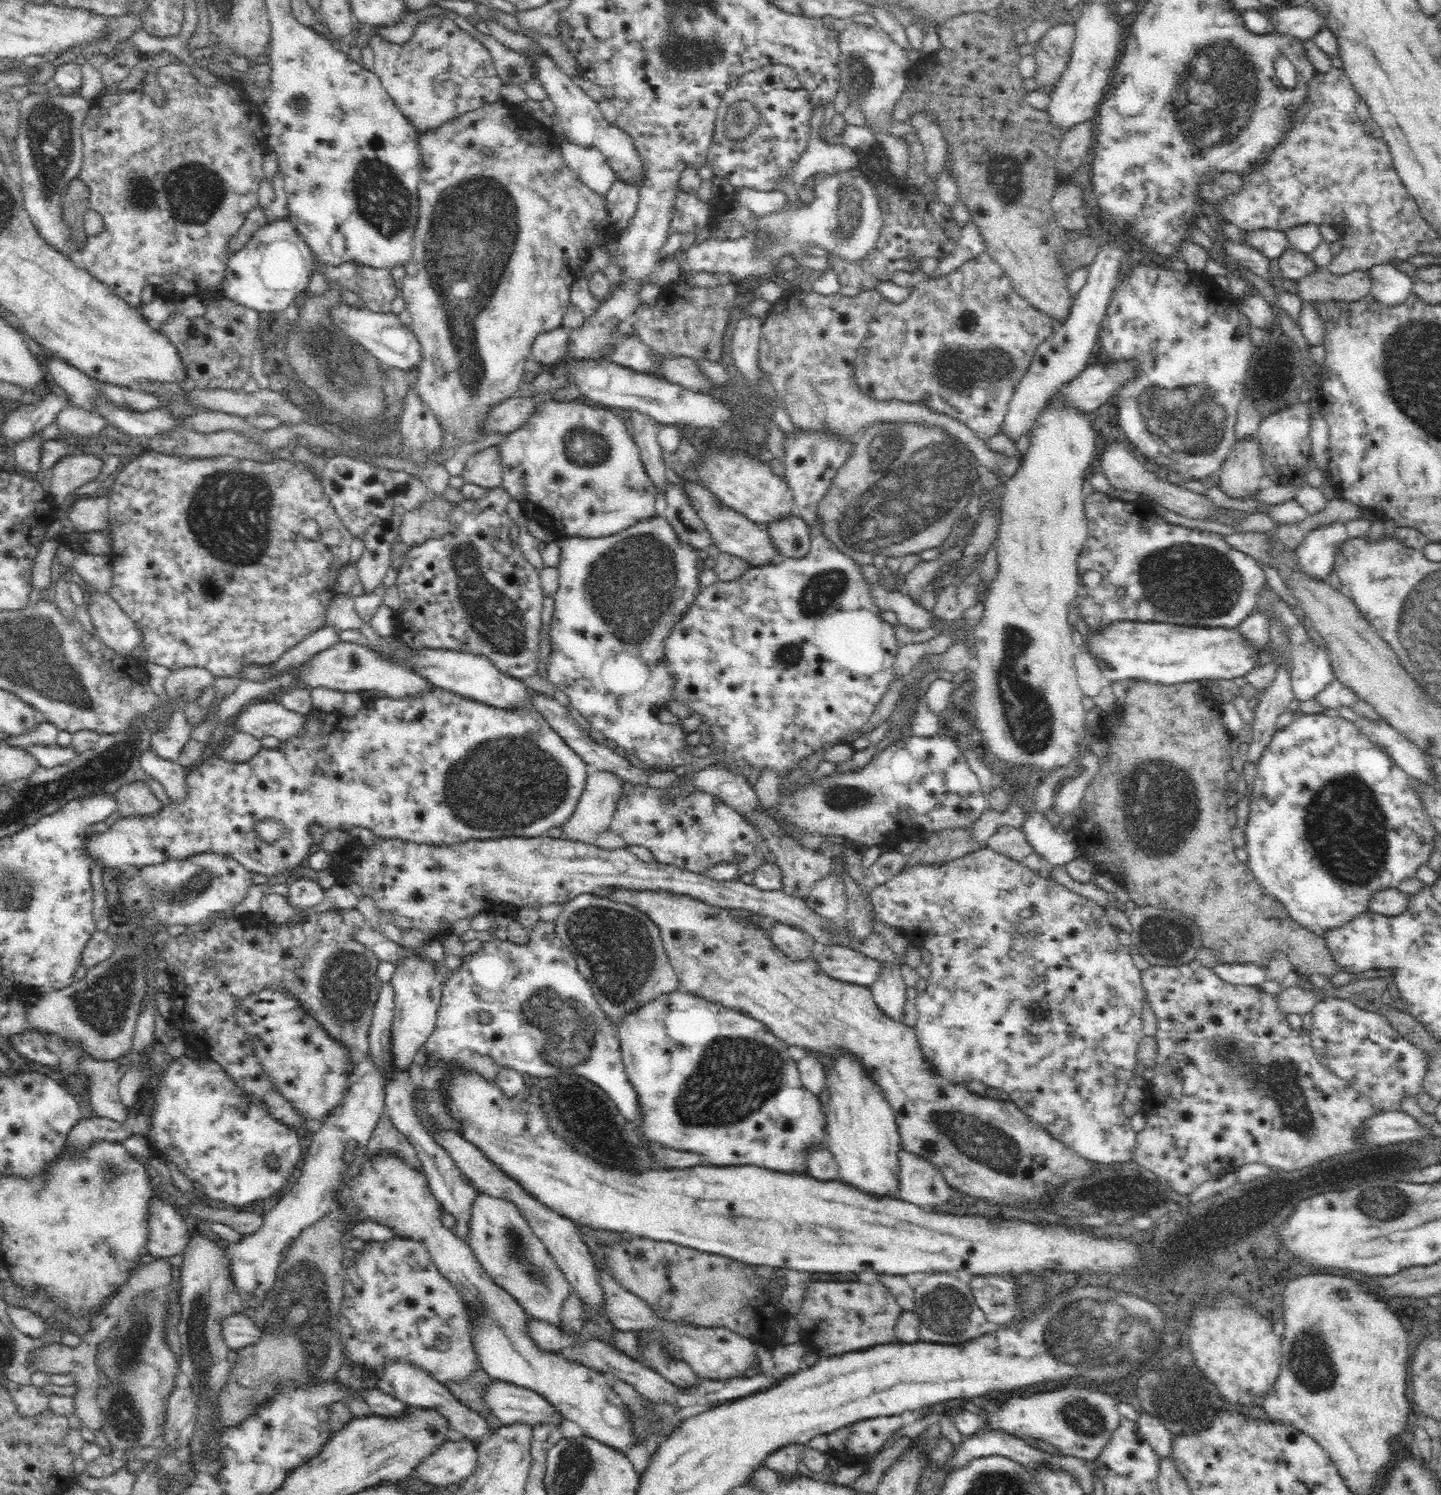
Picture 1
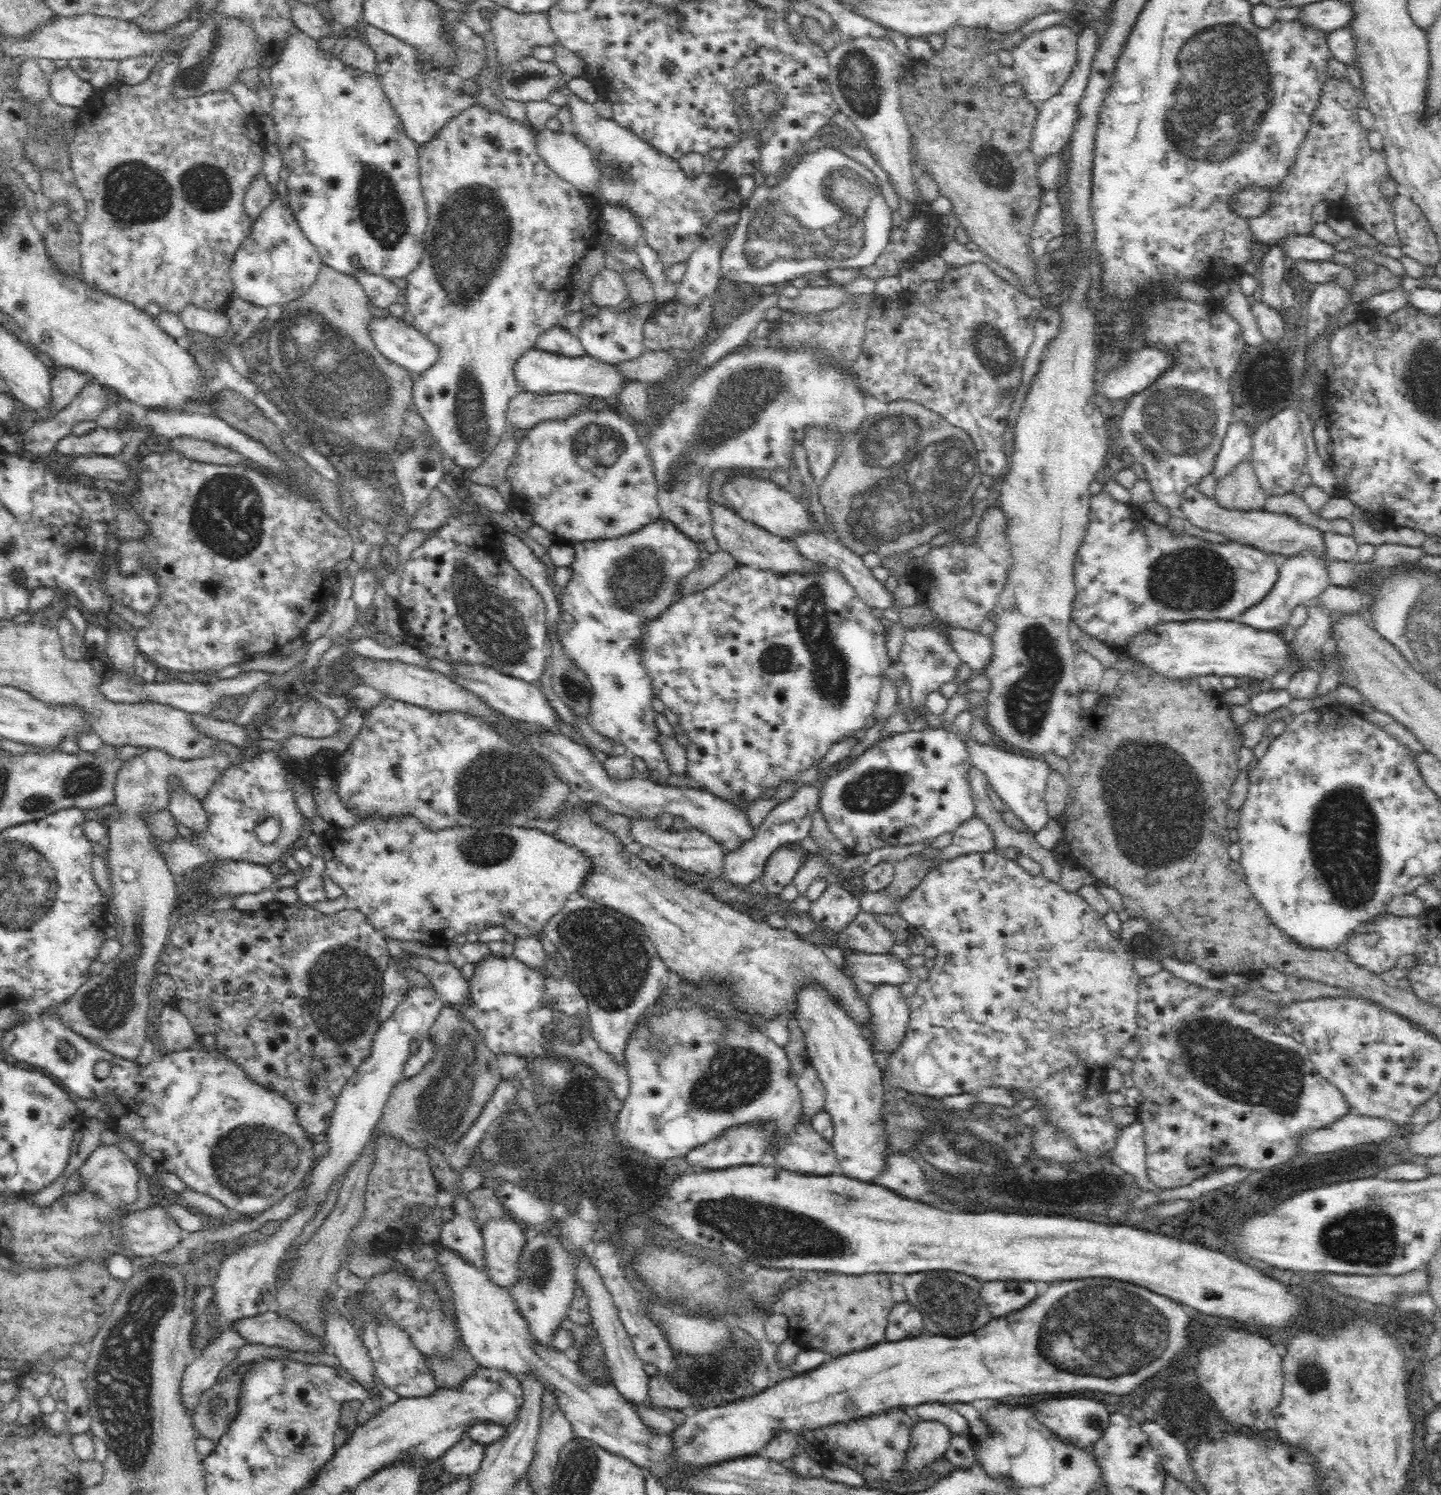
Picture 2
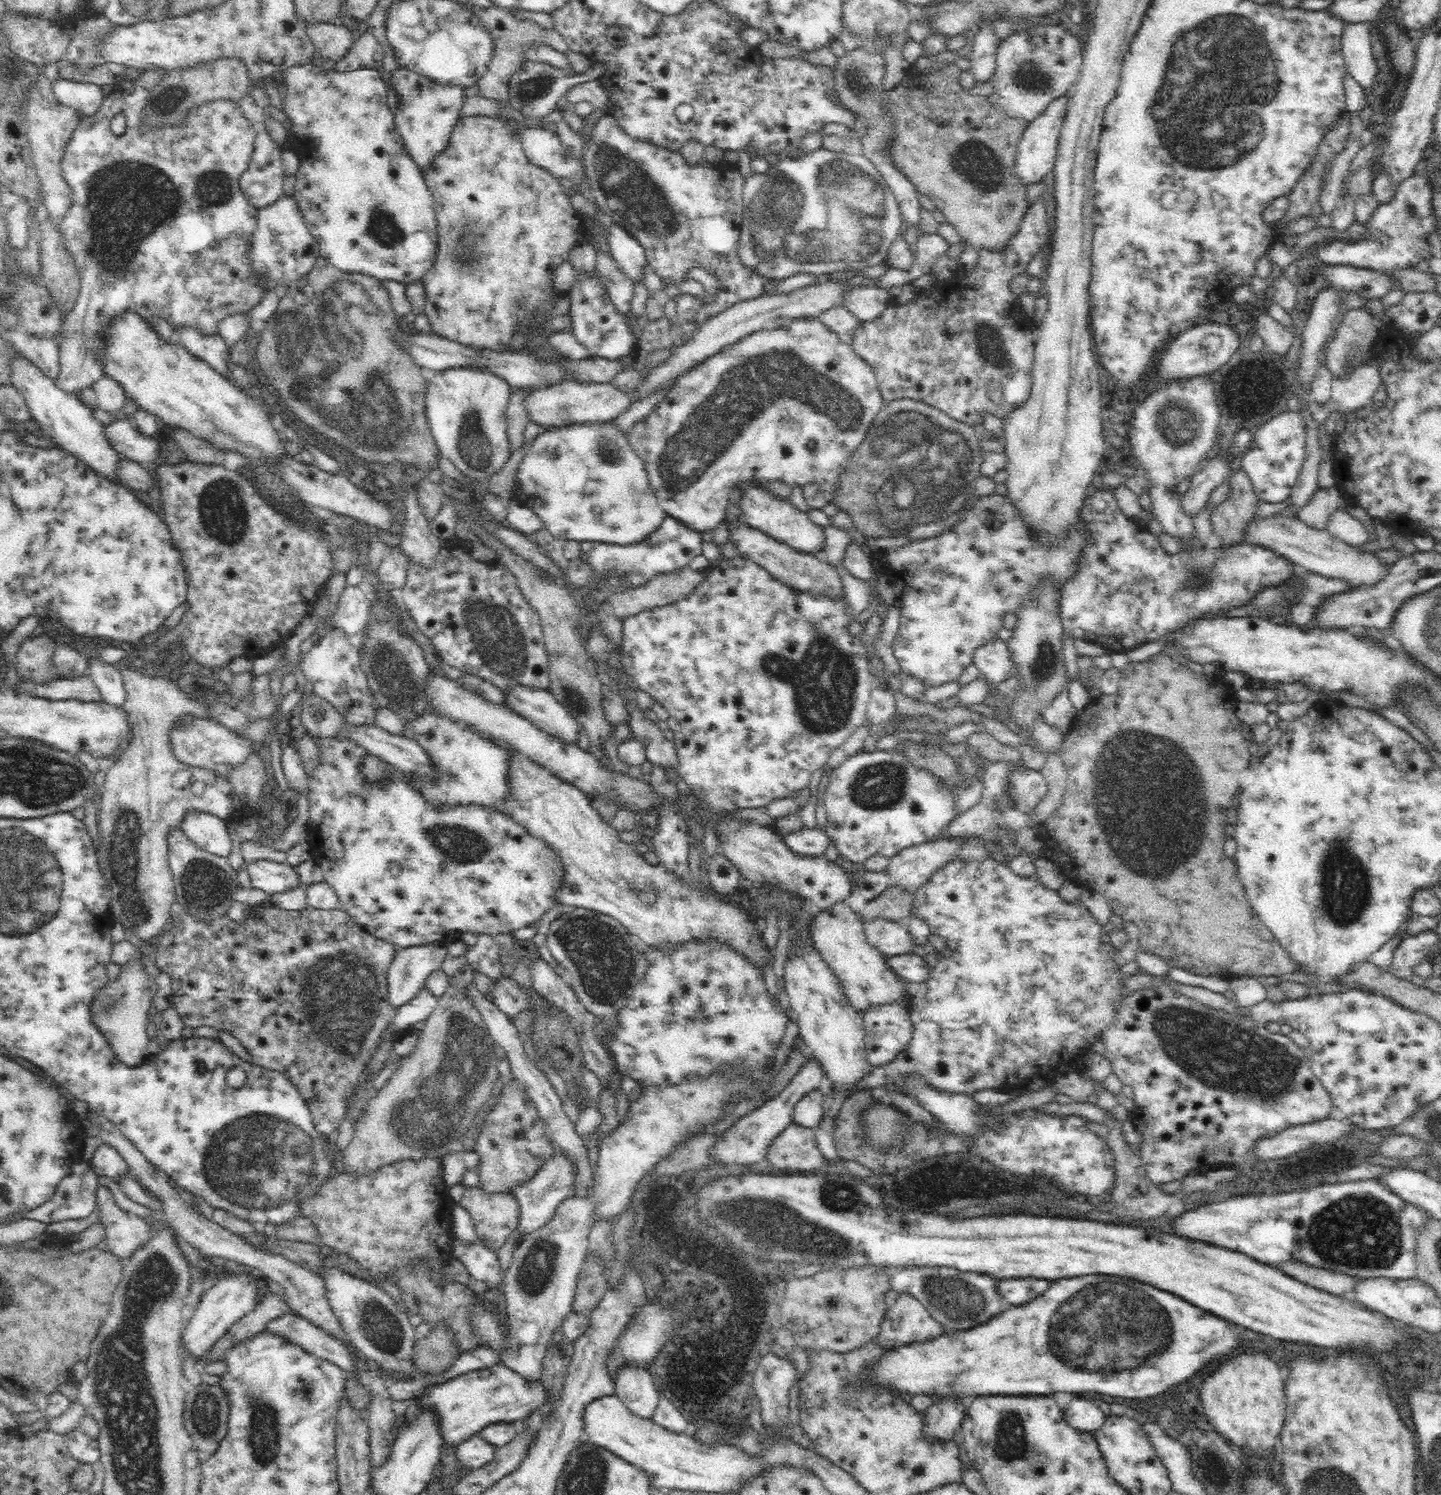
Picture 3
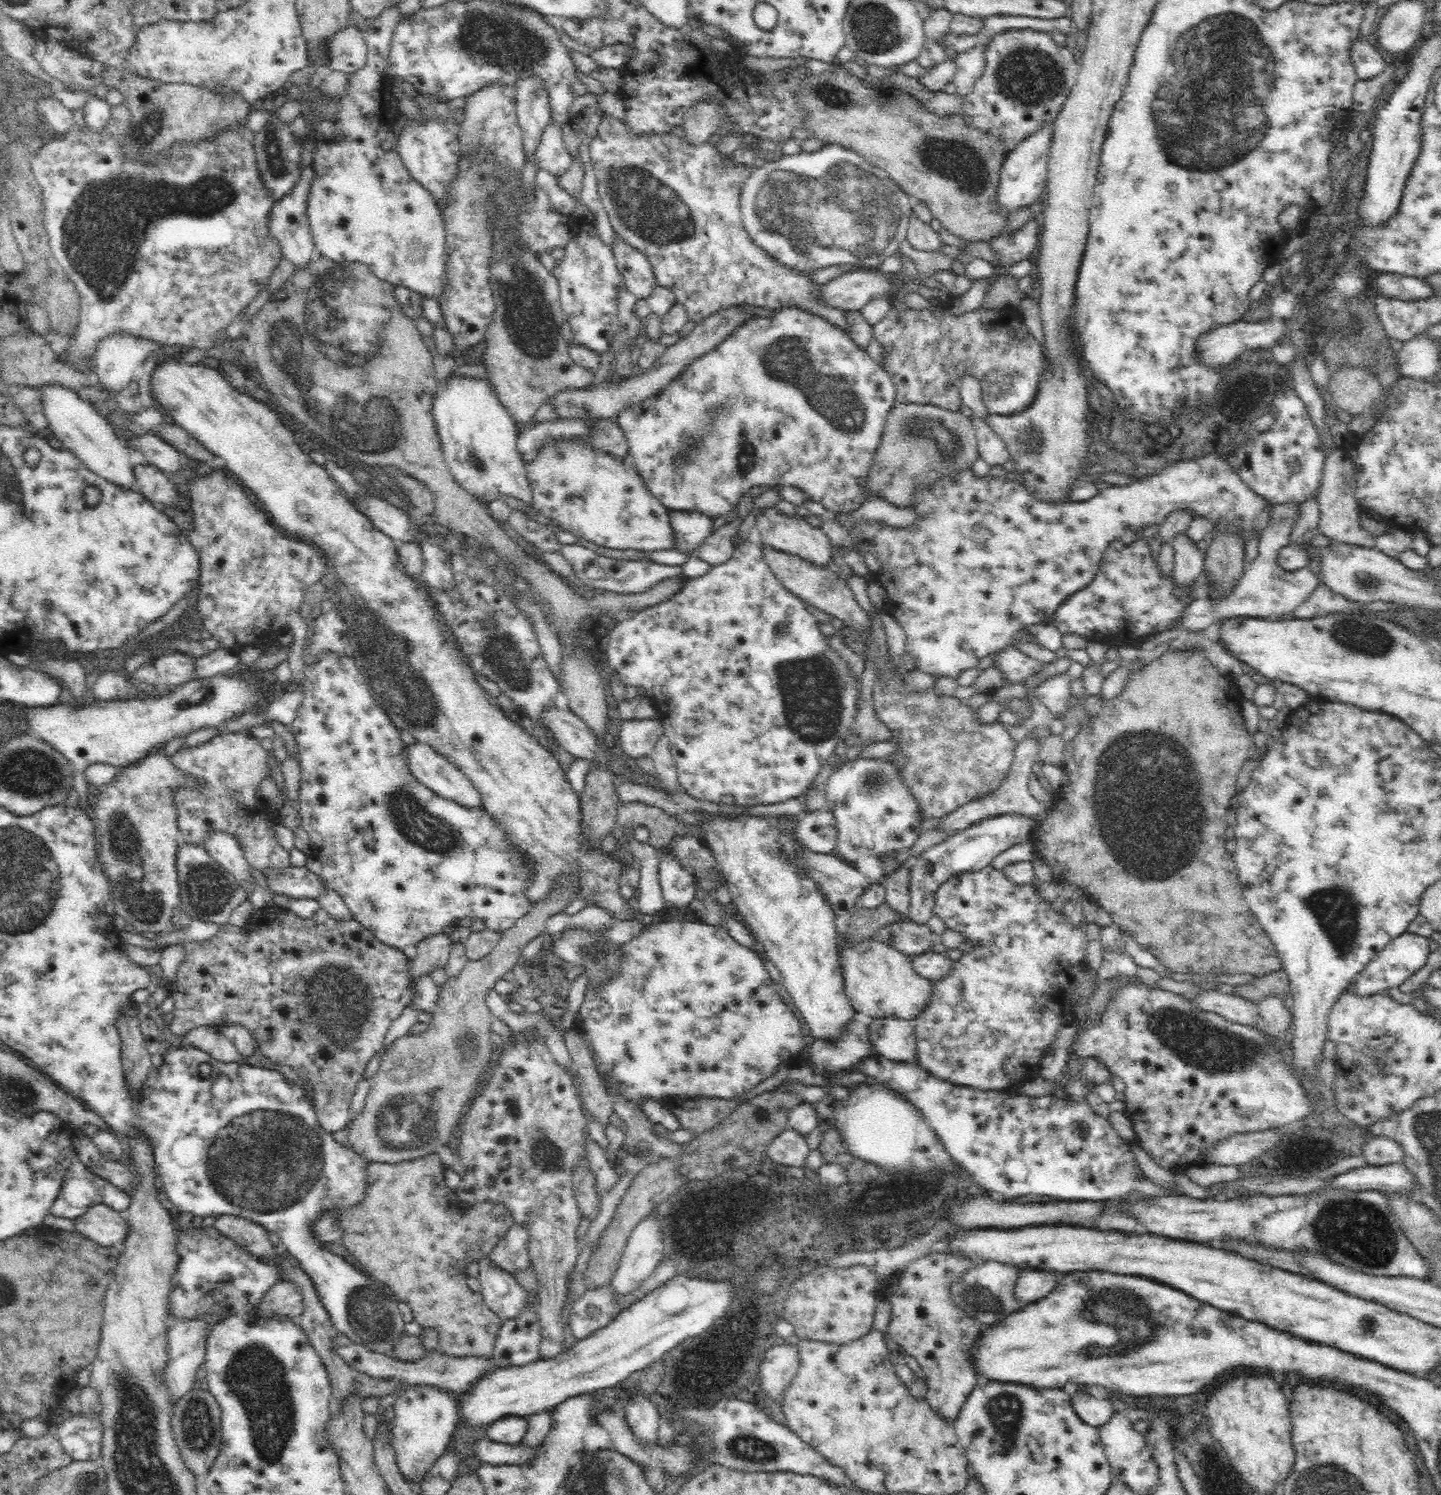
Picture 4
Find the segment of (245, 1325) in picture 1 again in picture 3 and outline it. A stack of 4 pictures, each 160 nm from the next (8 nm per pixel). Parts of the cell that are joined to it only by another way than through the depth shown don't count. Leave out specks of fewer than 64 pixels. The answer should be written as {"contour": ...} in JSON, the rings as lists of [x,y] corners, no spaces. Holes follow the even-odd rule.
{"contour":[[[290,1310],[268,1320],[261,1332],[284,1339],[314,1357],[330,1361],[344,1372],[351,1370],[350,1353],[346,1353],[346,1347],[340,1341],[335,1341],[310,1321]]]}

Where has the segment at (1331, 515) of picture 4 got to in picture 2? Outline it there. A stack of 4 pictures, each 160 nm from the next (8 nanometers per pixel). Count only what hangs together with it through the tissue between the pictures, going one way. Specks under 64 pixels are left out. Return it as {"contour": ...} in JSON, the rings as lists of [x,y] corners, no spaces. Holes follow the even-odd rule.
{"contour":[[[1294,492],[1282,495],[1270,495],[1267,498],[1264,510],[1271,513],[1289,512],[1302,524],[1309,525],[1320,532],[1331,531],[1352,535],[1352,527],[1344,519],[1324,520],[1319,514],[1314,513],[1301,495],[1295,496]]]}

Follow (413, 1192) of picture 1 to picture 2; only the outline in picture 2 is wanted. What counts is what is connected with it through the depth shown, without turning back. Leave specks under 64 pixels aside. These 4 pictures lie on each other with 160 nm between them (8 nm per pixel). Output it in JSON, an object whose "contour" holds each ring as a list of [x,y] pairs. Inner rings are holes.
{"contour":[[[434,1240],[430,1245],[434,1246],[438,1271],[446,1283],[452,1297],[452,1307],[457,1317],[457,1325],[461,1336],[461,1342],[468,1352],[474,1357],[482,1368],[488,1370],[506,1370],[511,1376],[524,1382],[526,1378],[534,1378],[543,1392],[550,1394],[558,1404],[562,1415],[573,1426],[575,1436],[592,1440],[610,1453],[624,1456],[640,1467],[653,1466],[653,1471],[662,1479],[666,1474],[666,1456],[671,1450],[669,1436],[651,1436],[648,1429],[639,1420],[637,1413],[631,1404],[617,1390],[612,1383],[596,1379],[594,1374],[582,1367],[582,1363],[569,1351],[559,1351],[551,1344],[544,1344],[536,1338],[531,1331],[530,1322],[518,1306],[510,1288],[496,1284],[488,1274],[484,1266],[476,1266],[459,1252],[448,1248],[441,1240]]]}

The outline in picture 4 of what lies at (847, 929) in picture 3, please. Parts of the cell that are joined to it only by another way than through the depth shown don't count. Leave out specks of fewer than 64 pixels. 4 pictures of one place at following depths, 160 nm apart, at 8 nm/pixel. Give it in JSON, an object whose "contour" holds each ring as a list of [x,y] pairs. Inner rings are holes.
{"contour":[[[846,933],[837,934],[836,949],[845,982],[845,993],[850,997],[856,1012],[863,1012],[872,1018],[896,1014],[910,1021],[920,1012],[930,992],[930,981],[912,971],[910,957],[878,940],[857,940]]]}

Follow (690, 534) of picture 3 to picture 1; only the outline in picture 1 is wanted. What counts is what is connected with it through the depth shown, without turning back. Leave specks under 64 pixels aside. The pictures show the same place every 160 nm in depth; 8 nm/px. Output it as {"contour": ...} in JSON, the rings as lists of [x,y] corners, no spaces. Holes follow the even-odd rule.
{"contour":[[[661,514],[642,522],[636,522],[636,524],[624,528],[620,532],[614,532],[610,536],[586,537],[557,533],[554,542],[560,548],[560,561],[556,566],[558,590],[553,594],[554,611],[548,631],[550,652],[546,656],[546,664],[542,666],[547,679],[558,690],[564,692],[570,701],[570,706],[578,710],[588,720],[591,728],[601,730],[607,738],[615,740],[616,744],[624,747],[627,753],[634,754],[645,764],[657,768],[690,766],[696,757],[692,755],[692,746],[688,744],[689,733],[684,732],[682,719],[670,710],[670,702],[675,700],[673,690],[678,679],[673,675],[667,661],[667,640],[672,634],[673,628],[686,616],[701,593],[700,586],[702,587],[702,585],[700,585],[700,573],[698,573],[697,565],[702,560],[698,556],[698,551],[691,548],[689,544],[682,544],[671,522]]]}

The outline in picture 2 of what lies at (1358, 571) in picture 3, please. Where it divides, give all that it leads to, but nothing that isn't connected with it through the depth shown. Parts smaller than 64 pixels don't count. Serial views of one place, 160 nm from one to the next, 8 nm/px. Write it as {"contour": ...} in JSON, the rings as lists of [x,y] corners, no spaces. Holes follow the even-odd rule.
{"contour":[[[1198,485],[1185,491],[1185,494],[1180,498],[1178,512],[1188,518],[1192,524],[1208,528],[1221,536],[1228,536],[1232,541],[1250,545],[1267,554],[1278,553],[1282,557],[1290,557],[1300,553],[1303,549],[1316,549],[1322,554],[1326,552],[1322,532],[1318,529],[1313,529],[1309,525],[1296,521],[1296,519],[1286,517],[1286,515],[1278,515],[1278,513],[1266,510],[1226,508],[1216,500],[1216,497],[1208,498],[1205,496],[1202,491],[1199,491]]]}

